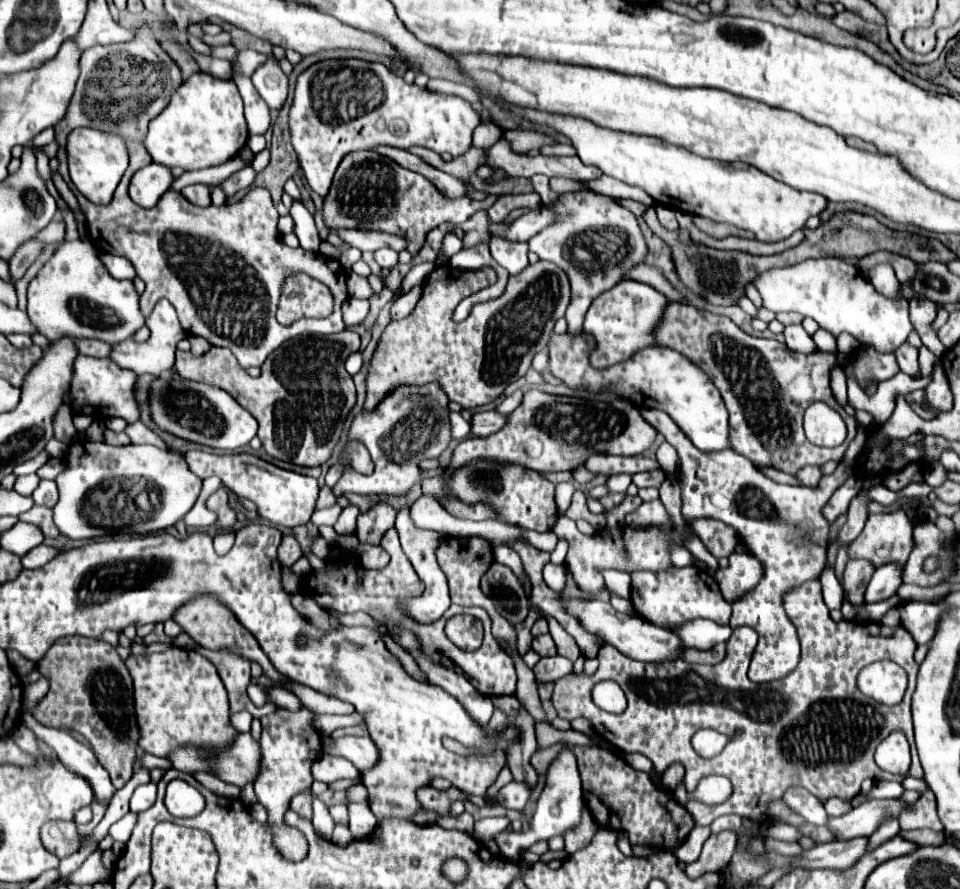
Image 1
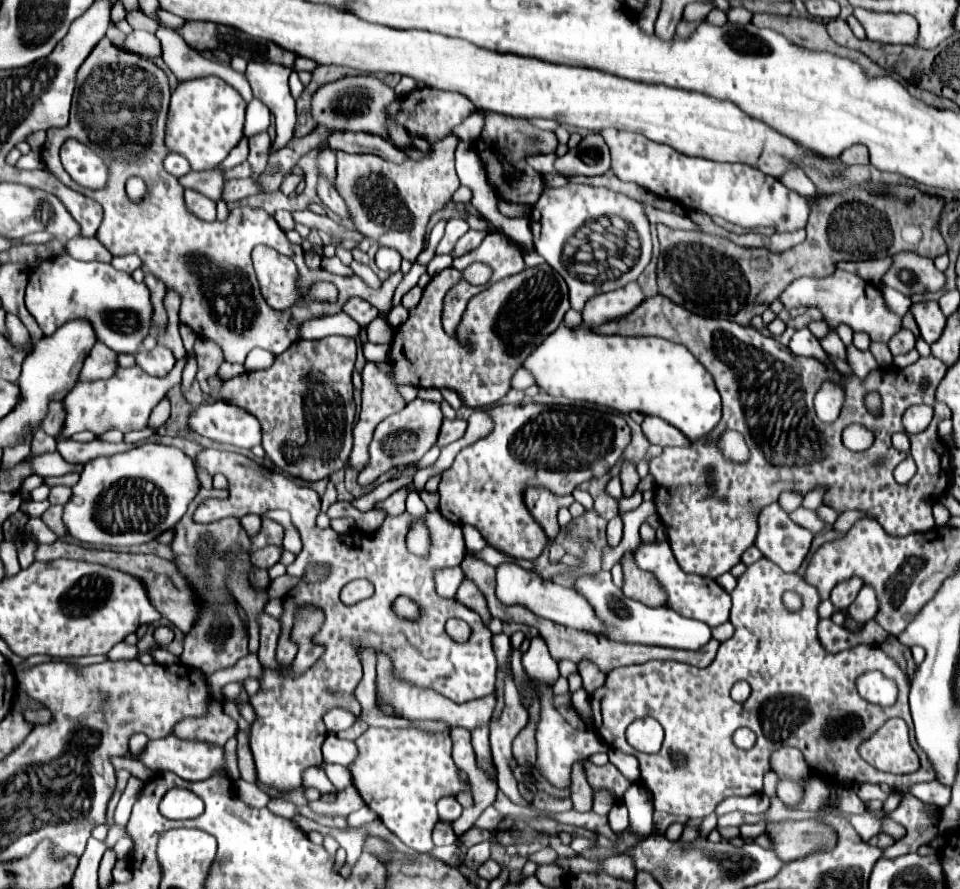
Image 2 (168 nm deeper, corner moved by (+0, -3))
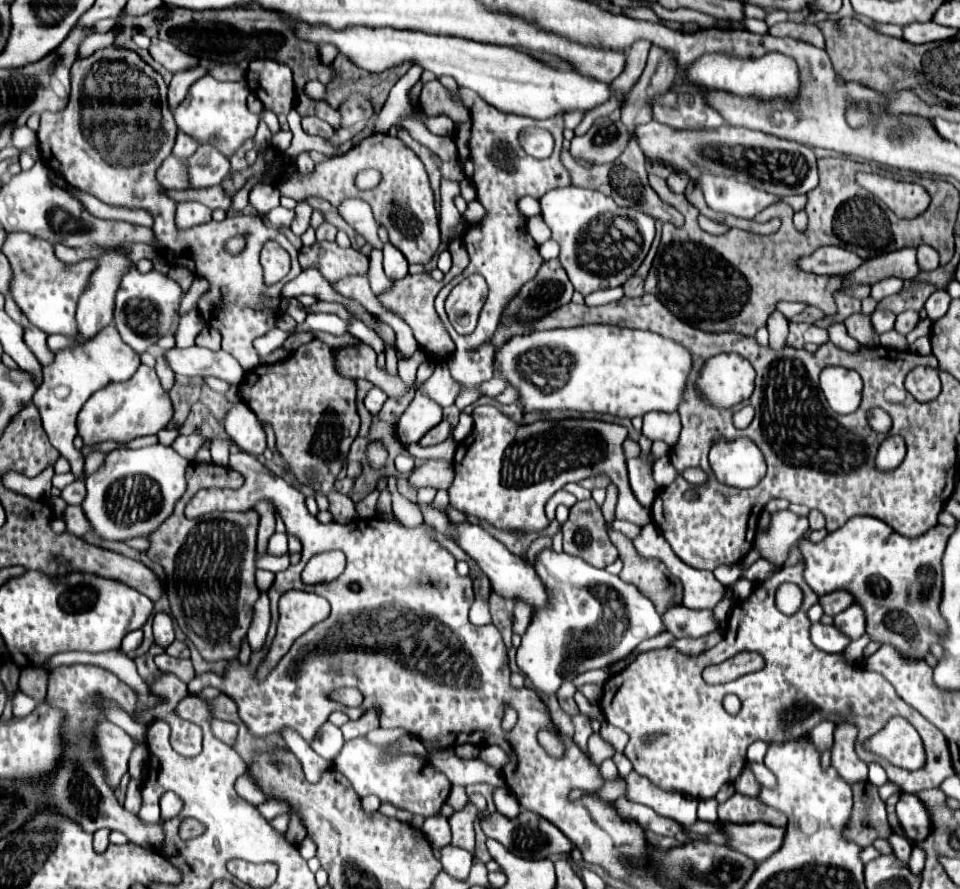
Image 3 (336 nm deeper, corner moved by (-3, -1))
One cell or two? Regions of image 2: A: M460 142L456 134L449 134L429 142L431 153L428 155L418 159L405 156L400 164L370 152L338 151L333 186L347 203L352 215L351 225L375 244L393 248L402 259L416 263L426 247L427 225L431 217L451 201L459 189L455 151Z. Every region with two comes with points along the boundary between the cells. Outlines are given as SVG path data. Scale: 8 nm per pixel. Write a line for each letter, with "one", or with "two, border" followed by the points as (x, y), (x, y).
A: one

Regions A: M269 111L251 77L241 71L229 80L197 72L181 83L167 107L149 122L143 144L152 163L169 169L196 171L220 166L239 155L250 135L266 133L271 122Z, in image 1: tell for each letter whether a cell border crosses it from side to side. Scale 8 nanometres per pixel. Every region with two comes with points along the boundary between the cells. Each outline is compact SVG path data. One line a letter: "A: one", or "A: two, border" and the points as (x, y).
A: two, border (233, 78), (232, 81), (238, 89), (243, 102), (243, 115), (250, 134)

